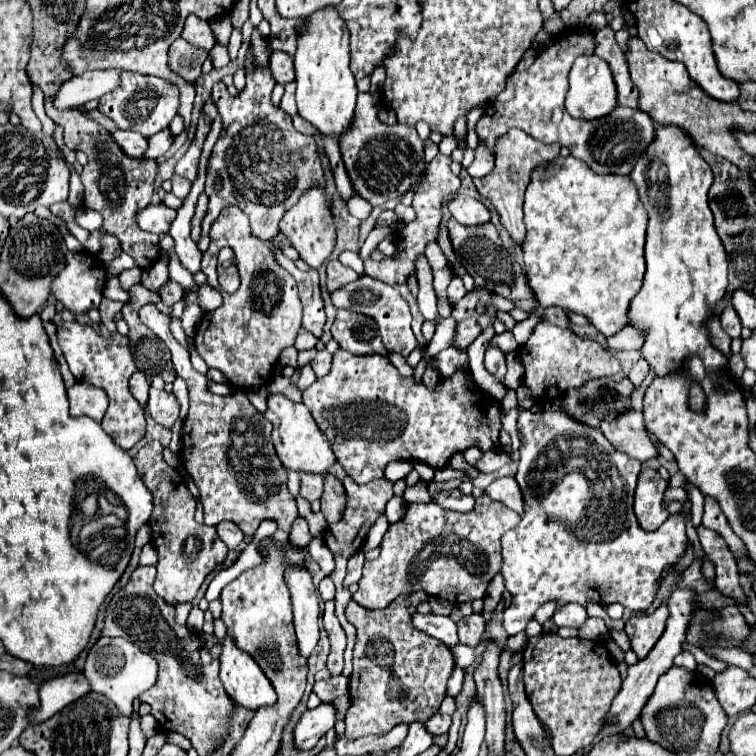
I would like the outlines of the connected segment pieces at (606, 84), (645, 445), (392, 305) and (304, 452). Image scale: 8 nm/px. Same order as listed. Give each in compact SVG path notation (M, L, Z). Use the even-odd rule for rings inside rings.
M578 57L568 83L566 111L576 119L598 119L616 107L616 85L610 67L600 57Z
M649 369L642 385L632 391L630 405L624 411L620 411L616 419L612 419L612 421L604 419L600 423L600 429L604 431L606 439L616 449L630 453L630 457L634 457L638 461L648 461L648 459L658 457L658 451L654 449L654 445L650 443L650 439L646 435L646 427L644 427L644 419L642 419L642 399L653 379L654 373L652 369Z
M362 275L356 281L336 289L332 293L332 303L336 305L336 309L350 309L350 311L356 311L362 315L370 315L376 321L378 331L382 335L382 343L388 351L396 351L396 353L408 357L414 349L422 347L422 345L418 345L418 341L410 329L412 315L410 315L408 303L400 297L400 293L396 293L396 289L392 289L390 285L384 285L382 281L376 281L368 275Z
M270 395L268 397L268 411L264 417L274 425L272 441L276 447L278 457L284 461L286 469L302 471L302 473L316 473L316 475L328 475L330 467L336 463L336 455L330 449L330 443L326 435L320 431L316 421L312 419L310 411L302 403L294 403L286 399L284 395Z

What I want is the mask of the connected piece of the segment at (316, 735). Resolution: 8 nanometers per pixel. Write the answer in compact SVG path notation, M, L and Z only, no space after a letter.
M322 703L316 709L302 713L294 725L294 747L300 751L316 747L322 735L326 735L336 723L336 709L332 703Z

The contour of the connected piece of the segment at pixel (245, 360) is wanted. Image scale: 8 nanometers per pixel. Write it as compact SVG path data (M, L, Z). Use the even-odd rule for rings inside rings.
M236 205L220 213L212 225L210 239L210 249L202 255L202 273L206 275L206 283L222 293L224 303L216 311L204 315L204 321L200 321L194 335L194 343L206 365L222 371L234 387L242 391L256 389L270 381L280 351L294 345L298 329L302 327L302 303L296 281L274 261L272 255L272 247L278 247L278 243L288 245L288 241L284 241L280 233L268 241L252 237L248 215ZM222 247L234 251L234 261L228 265L236 265L240 273L240 287L236 293L226 293L216 279L216 255Z

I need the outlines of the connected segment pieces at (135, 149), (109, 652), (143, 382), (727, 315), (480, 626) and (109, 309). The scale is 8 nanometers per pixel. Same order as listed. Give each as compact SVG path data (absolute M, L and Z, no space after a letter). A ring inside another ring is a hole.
M114 131L114 133L110 133L110 137L124 151L126 157L140 157L140 153L144 153L144 149L148 147L148 139L140 137L140 133Z
M100 637L98 643L92 647L88 653L86 665L84 665L84 675L88 677L92 691L98 691L106 695L114 705L130 717L132 713L132 701L146 689L150 689L156 683L158 677L158 663L152 655L140 651L132 641L128 639L110 639L110 637Z
M140 371L134 373L130 379L130 393L138 399L142 409L146 409L146 403L148 403L148 389L150 389L150 383L148 383L146 375Z
M726 307L726 309L724 309L724 313L720 315L720 323L722 323L724 331L726 331L732 339L740 337L742 325L740 325L740 319L738 319L738 315L736 315L736 311L734 311L732 307Z
M476 613L472 617L468 617L466 621L458 623L460 643L464 643L472 649L484 641L484 631L486 631L486 621L482 615L476 615Z
M104 297L104 301L102 301L100 307L98 307L98 309L100 309L101 322L111 334L117 332L114 317L116 317L116 313L120 313L122 307L124 307L122 303L110 301L110 299L106 299L106 297Z

